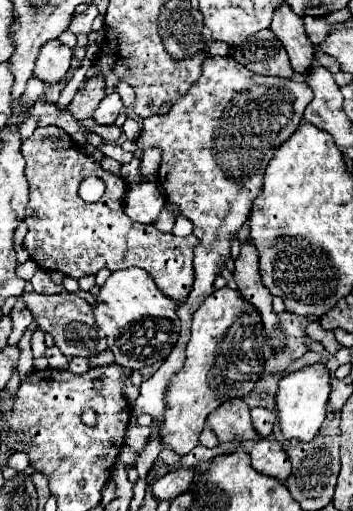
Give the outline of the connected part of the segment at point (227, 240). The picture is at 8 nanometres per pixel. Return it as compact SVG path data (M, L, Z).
M211 57L211 59L207 59L207 63L203 65L203 73L201 73L201 77L187 89L187 93L173 105L173 109L167 113L167 115L153 115L153 117L147 117L145 121L143 121L143 131L141 131L141 135L139 135L139 139L137 139L137 147L139 149L149 149L149 147L157 147L157 149L161 149L161 167L159 167L159 183L161 183L161 187L163 187L163 193L165 193L165 197L167 197L167 201L169 203L173 203L173 205L177 205L177 209L179 209L179 215L183 215L183 217L187 217L193 225L195 225L195 231L193 231L193 235L199 239L199 243L197 243L197 247L195 247L195 259L193 259L193 263L195 263L195 283L193 283L193 289L191 289L191 293L189 293L189 297L187 297L187 301L183 303L183 305L179 305L177 307L177 317L179 317L181 322L181 331L179 335L179 339L173 347L173 351L171 351L171 355L169 355L169 359L165 359L165 363L157 369L157 373L151 377L151 379L147 379L147 381L143 381L141 383L141 395L137 397L137 401L133 403L133 413L137 413L137 415L141 415L141 413L149 413L151 417L155 417L157 421L163 421L163 415L165 415L165 389L167 389L167 383L169 383L169 379L183 367L183 363L185 363L186 359L186 345L190 339L190 329L192 325L192 318L193 314L195 313L195 309L199 309L199 305L205 301L205 297L209 297L215 289L213 289L213 283L215 283L215 279L217 279L217 275L221 273L221 269L225 267L225 261L229 259L229 249L231 249L231 241L233 241L233 237L237 235L237 231L241 229L241 225L245 223L245 219L249 217L249 209L251 209L251 205L253 205L253 199L259 195L259 191L261 191L261 187L263 187L263 173L265 173L265 165L269 163L269 159L273 157L273 151L287 139L287 137L291 137L291 133L297 129L297 125L301 123L301 119L303 119L303 111L305 111L305 107L311 103L311 99L313 99L313 91L311 89L307 89L307 83L303 83L303 81L297 81L297 79L279 79L279 77L265 77L265 75L257 75L257 73L253 73L253 71L249 71L247 67L243 67L243 65L239 65L233 57Z

